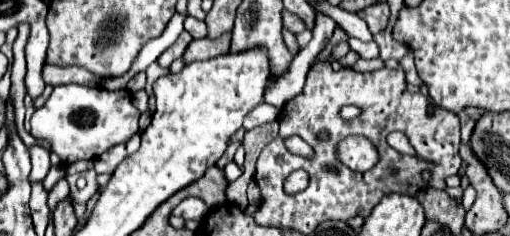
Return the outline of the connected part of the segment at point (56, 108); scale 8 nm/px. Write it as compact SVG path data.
M59 85L53 89L47 103L31 117L31 135L51 145L61 163L71 165L79 159L97 159L109 147L127 141L139 131L141 111L131 103L131 95L121 91L107 91L103 87Z

